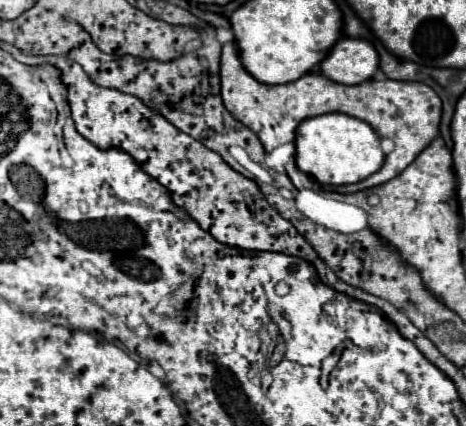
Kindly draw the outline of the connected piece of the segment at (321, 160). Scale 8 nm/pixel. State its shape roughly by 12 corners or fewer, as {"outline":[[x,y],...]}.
{"outline":[[347,114],[303,120],[297,168],[353,184],[383,166],[375,130]]}

